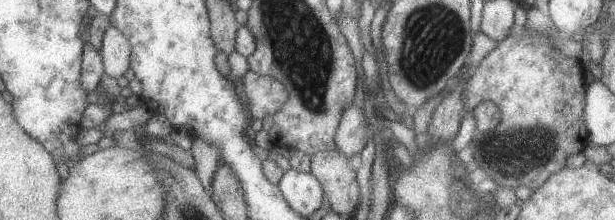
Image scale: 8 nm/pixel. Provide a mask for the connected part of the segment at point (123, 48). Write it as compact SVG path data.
M110 25L105 31L99 51L104 63L104 73L109 77L119 79L130 68L131 45L116 27Z

